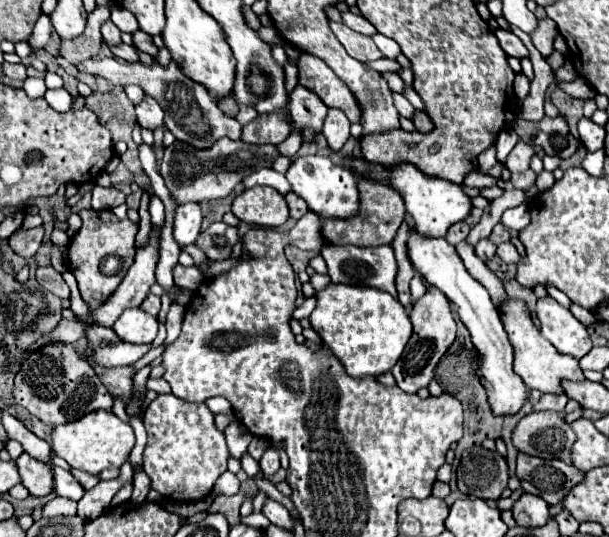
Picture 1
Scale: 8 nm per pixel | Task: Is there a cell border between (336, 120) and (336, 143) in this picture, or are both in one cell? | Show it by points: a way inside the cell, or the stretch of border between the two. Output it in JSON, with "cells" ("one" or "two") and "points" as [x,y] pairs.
{"cells":"one","points":[[342,130]]}

